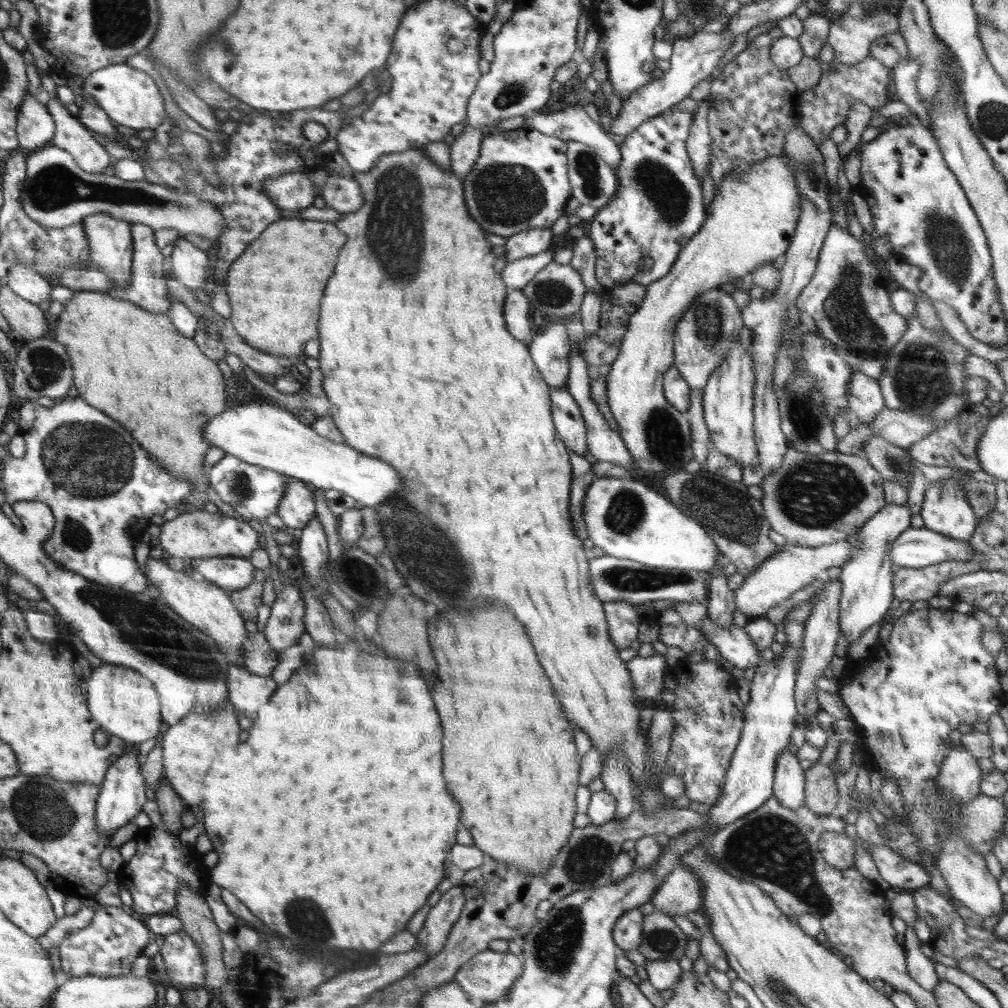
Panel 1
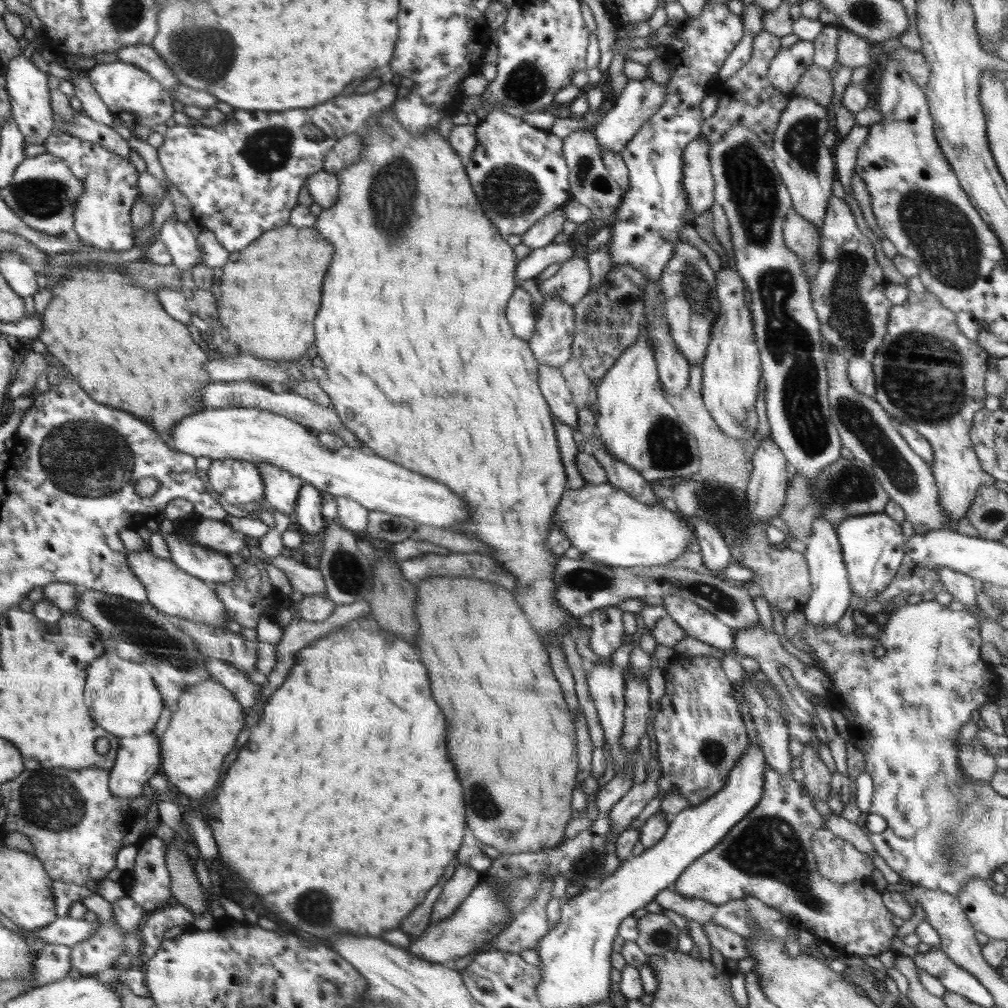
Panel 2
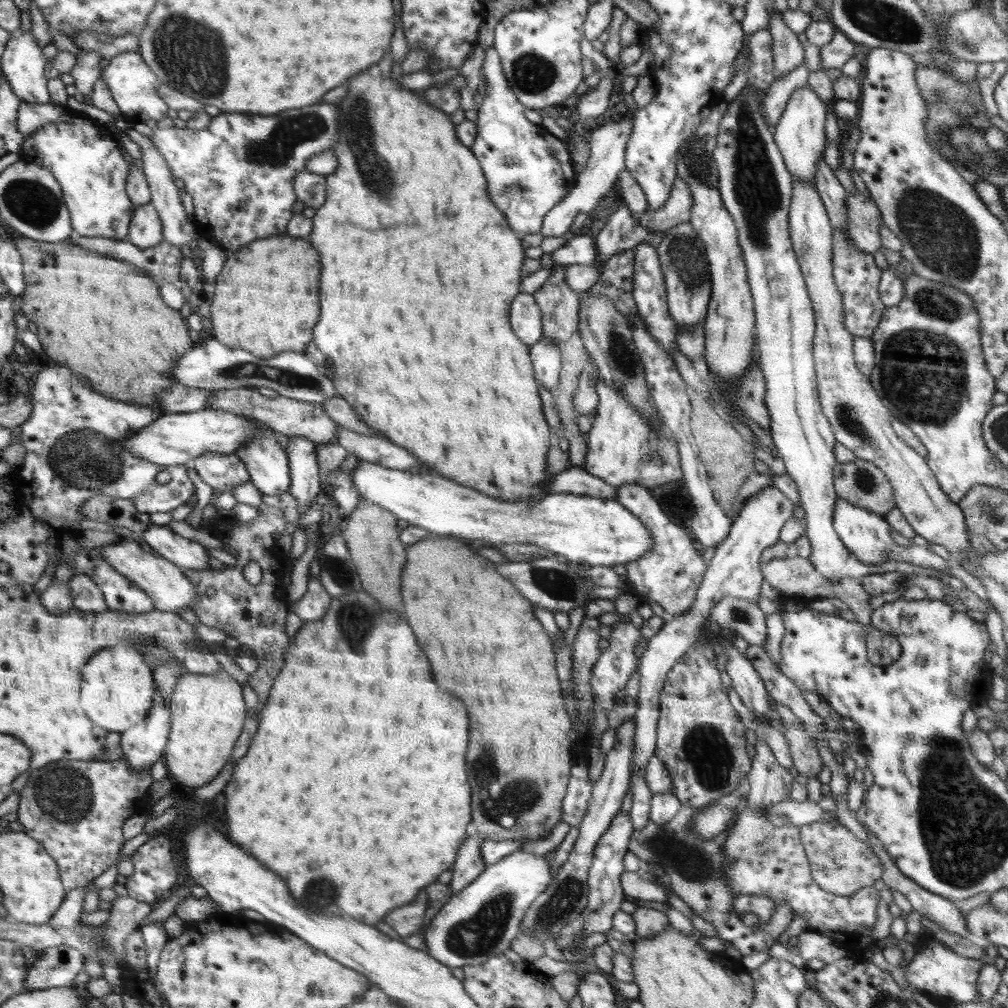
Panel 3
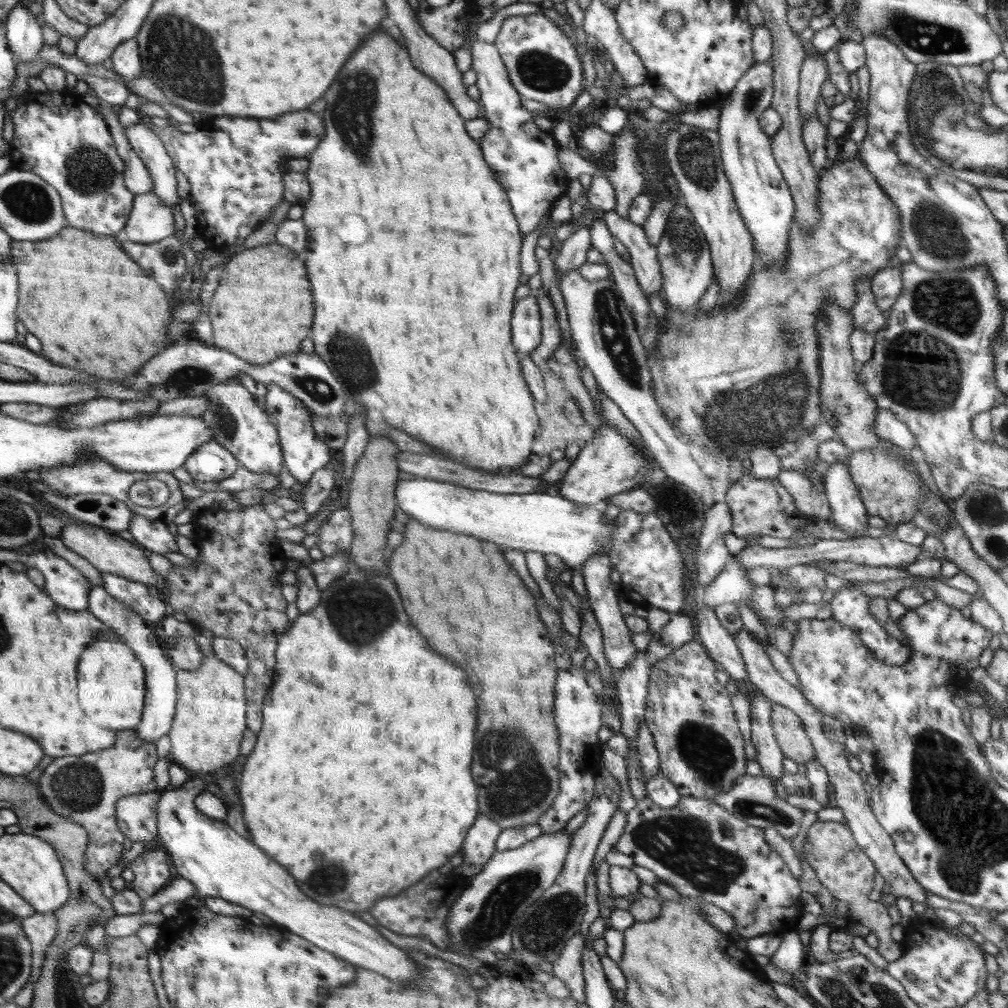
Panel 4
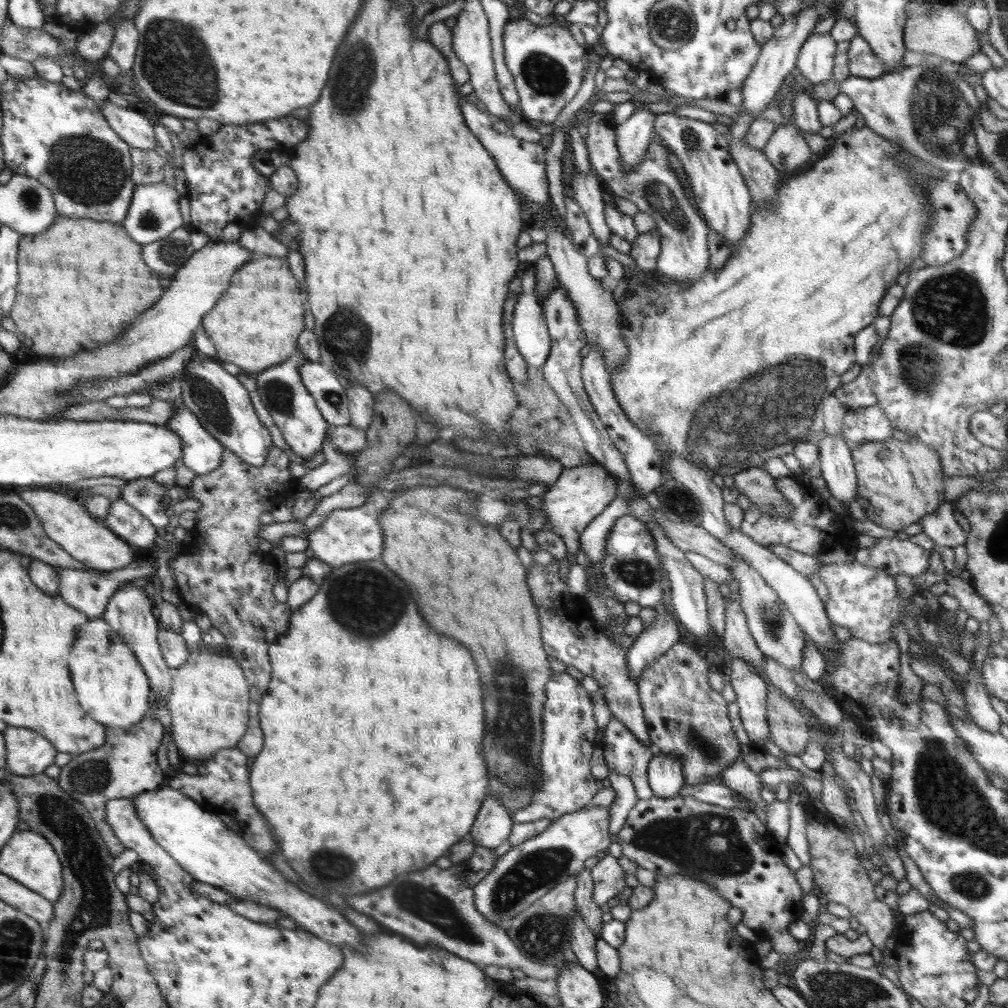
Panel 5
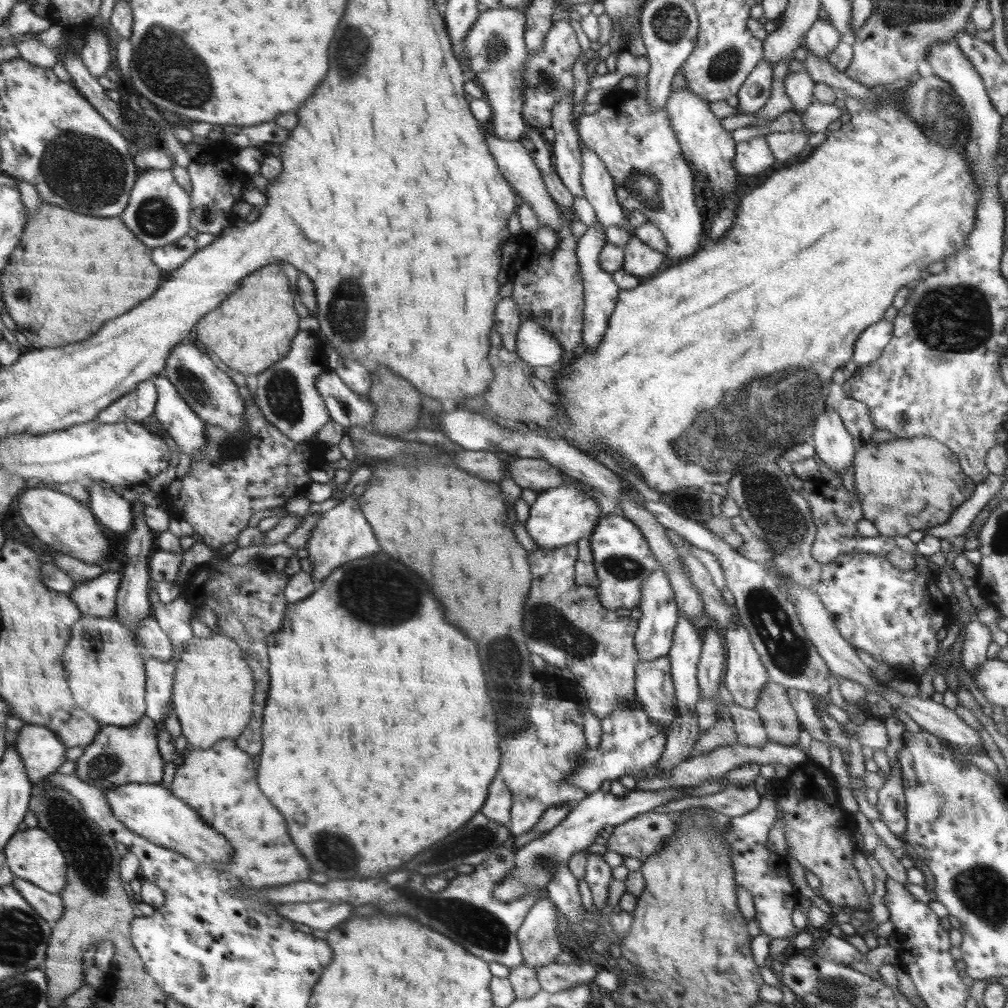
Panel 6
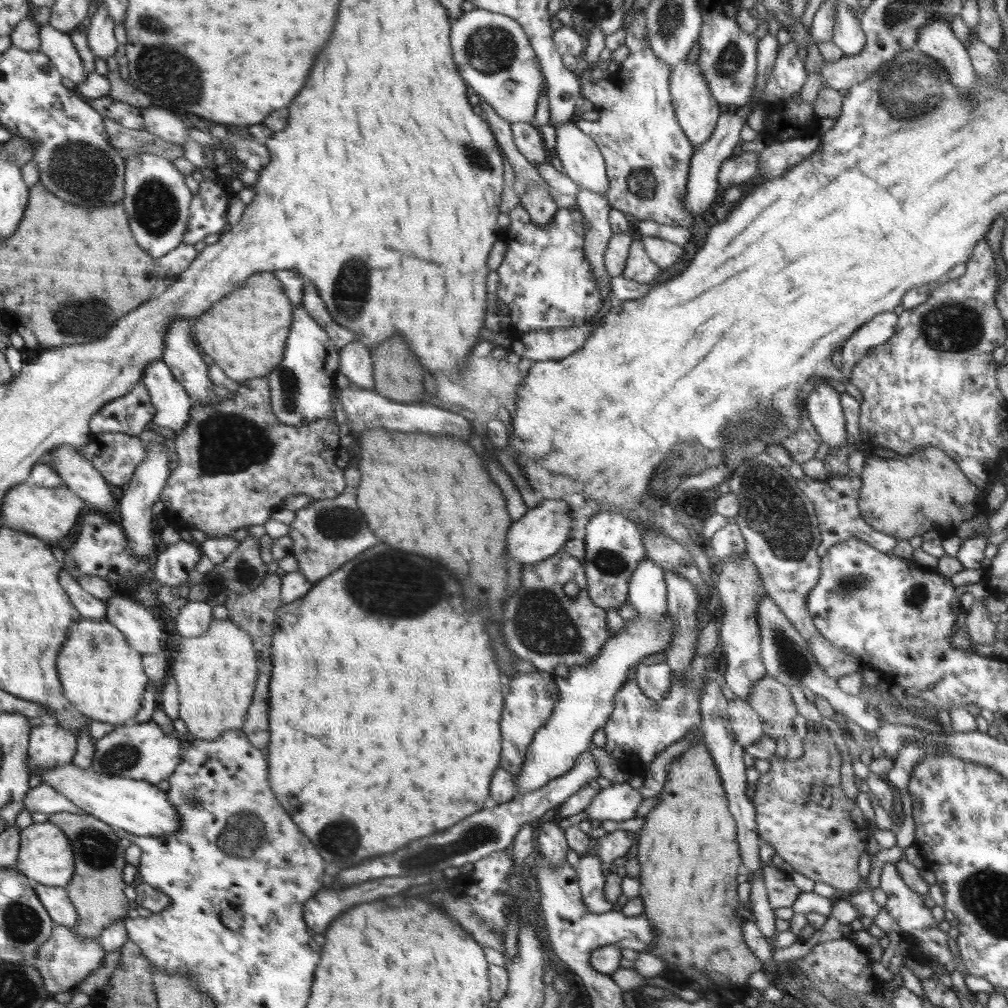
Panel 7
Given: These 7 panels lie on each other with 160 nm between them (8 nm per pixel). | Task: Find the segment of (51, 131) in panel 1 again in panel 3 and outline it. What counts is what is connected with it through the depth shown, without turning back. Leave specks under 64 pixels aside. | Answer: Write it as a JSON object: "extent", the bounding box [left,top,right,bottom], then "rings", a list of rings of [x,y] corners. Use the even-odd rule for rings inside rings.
{"extent":[1,30,52,105],"rings":[[[14,30],[1,58],[1,72],[13,84],[14,94],[21,102],[40,105],[52,102],[44,68],[46,60],[34,36],[30,31]]]}

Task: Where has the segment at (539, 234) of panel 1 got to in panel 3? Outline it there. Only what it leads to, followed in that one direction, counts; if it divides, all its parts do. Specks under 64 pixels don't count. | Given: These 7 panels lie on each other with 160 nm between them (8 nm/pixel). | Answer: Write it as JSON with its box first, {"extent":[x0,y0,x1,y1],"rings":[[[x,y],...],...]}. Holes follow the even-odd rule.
{"extent":[539,115,632,236],"rings":[[[628,115],[620,122],[606,122],[602,126],[595,126],[589,130],[590,154],[586,168],[577,175],[574,188],[558,203],[544,218],[539,234],[545,236],[563,236],[570,228],[575,228],[574,220],[582,212],[590,212],[598,204],[598,201],[606,194],[610,187],[617,182],[619,172],[625,169],[625,153],[628,140],[632,132],[632,120]]]}

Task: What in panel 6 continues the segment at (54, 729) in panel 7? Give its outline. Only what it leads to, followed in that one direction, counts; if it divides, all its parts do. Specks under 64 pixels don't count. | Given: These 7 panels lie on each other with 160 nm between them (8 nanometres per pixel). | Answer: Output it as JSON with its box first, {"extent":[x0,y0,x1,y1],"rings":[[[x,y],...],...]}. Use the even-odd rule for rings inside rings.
{"extent":[13,724,67,783],"rings":[[[26,724],[13,736],[13,740],[33,783],[52,775],[67,762],[67,745],[57,733],[45,726]]]}

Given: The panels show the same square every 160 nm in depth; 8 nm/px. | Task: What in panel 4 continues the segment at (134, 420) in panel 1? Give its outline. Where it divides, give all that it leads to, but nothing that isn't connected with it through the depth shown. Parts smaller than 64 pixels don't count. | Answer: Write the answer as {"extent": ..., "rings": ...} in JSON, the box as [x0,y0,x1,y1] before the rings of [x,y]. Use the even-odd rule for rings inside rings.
{"extent":[11,226,172,380],"rings":[[[66,226],[58,236],[54,236],[52,239],[32,242],[14,240],[11,247],[11,256],[13,256],[19,272],[20,302],[18,303],[18,316],[27,328],[27,332],[34,334],[40,340],[42,345],[40,355],[53,364],[81,370],[104,380],[124,378],[125,376],[134,376],[152,357],[170,345],[167,341],[167,332],[169,331],[167,326],[171,323],[172,313],[170,312],[170,304],[166,300],[166,294],[164,294],[165,289],[125,251],[119,236],[98,236],[97,233],[86,229]]]}

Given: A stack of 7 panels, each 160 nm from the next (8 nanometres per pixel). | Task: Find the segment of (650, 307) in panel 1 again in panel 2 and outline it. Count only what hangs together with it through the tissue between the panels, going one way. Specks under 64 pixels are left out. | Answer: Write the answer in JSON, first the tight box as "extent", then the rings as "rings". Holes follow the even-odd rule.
{"extent":[596,320,699,482],"rings":[[[646,320],[635,341],[624,350],[606,374],[597,390],[596,433],[615,459],[623,460],[648,482],[674,477],[690,478],[699,472],[698,443],[690,436],[675,408],[667,401],[659,381],[653,344],[646,332]]]}

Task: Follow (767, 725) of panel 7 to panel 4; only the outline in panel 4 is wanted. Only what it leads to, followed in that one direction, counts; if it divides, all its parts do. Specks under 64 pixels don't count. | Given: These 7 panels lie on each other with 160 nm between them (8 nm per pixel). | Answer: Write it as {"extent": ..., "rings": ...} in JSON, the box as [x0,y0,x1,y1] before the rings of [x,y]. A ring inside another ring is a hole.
{"extent":[771,703,815,765],"rings":[[[774,703],[771,720],[775,739],[785,758],[794,760],[798,765],[815,758],[815,750],[804,730],[803,722],[790,708]]]}

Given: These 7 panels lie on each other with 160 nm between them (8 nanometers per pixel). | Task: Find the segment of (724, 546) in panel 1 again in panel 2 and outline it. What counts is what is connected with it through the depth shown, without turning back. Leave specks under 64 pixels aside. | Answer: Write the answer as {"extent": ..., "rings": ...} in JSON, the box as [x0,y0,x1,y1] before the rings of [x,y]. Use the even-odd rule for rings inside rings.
{"extent":[673,478,811,613],"rings":[[[684,478],[673,486],[673,496],[680,515],[685,519],[699,516],[717,526],[730,549],[731,559],[754,571],[753,582],[762,587],[763,596],[770,607],[789,613],[796,610],[796,606],[798,609],[798,602],[806,602],[810,596],[811,577],[803,553],[771,547],[767,538],[767,525],[760,520],[751,521],[745,490],[736,491],[732,486],[710,479],[699,482]]]}

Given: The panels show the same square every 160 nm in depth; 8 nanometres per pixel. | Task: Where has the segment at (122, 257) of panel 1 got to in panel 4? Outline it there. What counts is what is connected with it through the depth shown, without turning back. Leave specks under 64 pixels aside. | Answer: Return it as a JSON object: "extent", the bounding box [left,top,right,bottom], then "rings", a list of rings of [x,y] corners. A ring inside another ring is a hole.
{"extent":[7,90,136,236],"rings":[[[69,90],[29,93],[23,108],[10,116],[14,138],[7,157],[12,169],[38,173],[61,195],[68,226],[86,229],[98,236],[119,236],[126,227],[136,198],[124,184],[125,164],[118,155],[101,114]]]}

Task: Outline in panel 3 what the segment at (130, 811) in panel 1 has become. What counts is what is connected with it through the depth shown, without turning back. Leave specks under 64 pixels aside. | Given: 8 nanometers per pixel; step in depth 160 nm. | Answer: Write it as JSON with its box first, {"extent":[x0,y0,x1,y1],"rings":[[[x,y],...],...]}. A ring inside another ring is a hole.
{"extent":[121,689,172,772],"rings":[[[158,689],[154,692],[153,709],[149,712],[149,715],[141,723],[121,733],[121,749],[125,759],[132,765],[133,772],[150,768],[162,756],[162,752],[165,752],[168,744],[171,728],[172,710],[166,708],[166,700]]]}

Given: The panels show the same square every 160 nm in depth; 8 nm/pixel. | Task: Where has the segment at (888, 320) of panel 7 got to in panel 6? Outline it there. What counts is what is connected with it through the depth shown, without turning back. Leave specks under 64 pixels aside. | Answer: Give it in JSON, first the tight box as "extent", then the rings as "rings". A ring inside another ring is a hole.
{"extent":[852,319,893,367],"rings":[[[886,319],[879,320],[865,328],[855,342],[852,361],[858,367],[868,365],[877,360],[882,349],[893,338],[893,322]]]}

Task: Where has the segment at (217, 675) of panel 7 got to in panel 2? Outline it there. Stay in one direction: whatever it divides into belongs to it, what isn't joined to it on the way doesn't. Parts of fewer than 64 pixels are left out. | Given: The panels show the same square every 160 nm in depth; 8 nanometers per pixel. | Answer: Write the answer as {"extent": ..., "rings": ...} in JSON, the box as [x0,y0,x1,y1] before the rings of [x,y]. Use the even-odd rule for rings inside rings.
{"extent":[162,678,242,799],"rings":[[[212,678],[194,684],[181,696],[176,712],[171,714],[168,727],[162,734],[162,773],[168,776],[184,799],[202,799],[218,785],[224,758],[236,744],[242,728],[242,704],[233,690]]]}

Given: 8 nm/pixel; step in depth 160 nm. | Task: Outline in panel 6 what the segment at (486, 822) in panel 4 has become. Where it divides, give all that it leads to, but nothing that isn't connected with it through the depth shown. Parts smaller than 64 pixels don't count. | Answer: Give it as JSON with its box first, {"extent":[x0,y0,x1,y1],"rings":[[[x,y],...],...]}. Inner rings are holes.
{"extent":[480,777,512,828],"rings":[[[499,777],[489,787],[488,798],[486,799],[485,806],[480,811],[489,820],[501,822],[501,824],[509,828],[512,803],[512,793],[502,778]]]}

